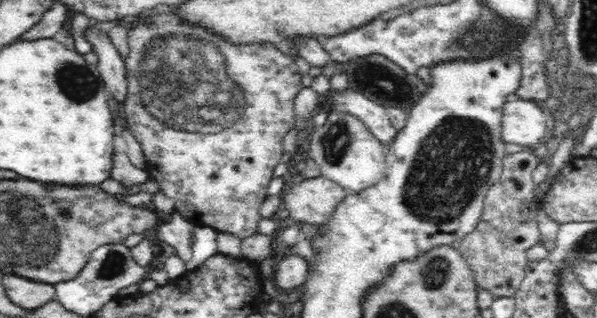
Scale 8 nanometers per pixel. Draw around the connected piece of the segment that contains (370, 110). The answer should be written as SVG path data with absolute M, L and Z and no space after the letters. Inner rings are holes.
M351 89L337 91L329 98L329 106L331 106L331 110L348 112L360 118L366 124L367 129L386 148L395 142L398 131L385 114L385 108L377 106L363 94Z

